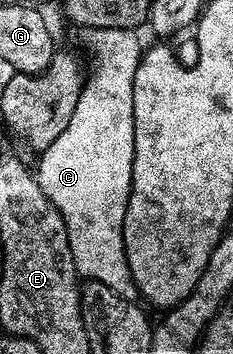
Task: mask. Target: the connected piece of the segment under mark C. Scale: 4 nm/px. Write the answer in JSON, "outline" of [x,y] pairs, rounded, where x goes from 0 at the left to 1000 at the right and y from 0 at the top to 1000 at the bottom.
{"outline":[[[386,79],[361,93],[399,195],[378,195],[339,288],[305,345],[202,424],[172,432],[176,452],[150,472],[159,523],[253,593],[288,638],[313,746],[369,794],[403,791],[511,831],[532,847],[584,850],[597,828],[536,715],[528,638],[571,511],[571,232],[579,198],[605,172],[614,121],[584,88],[545,79]]]}

